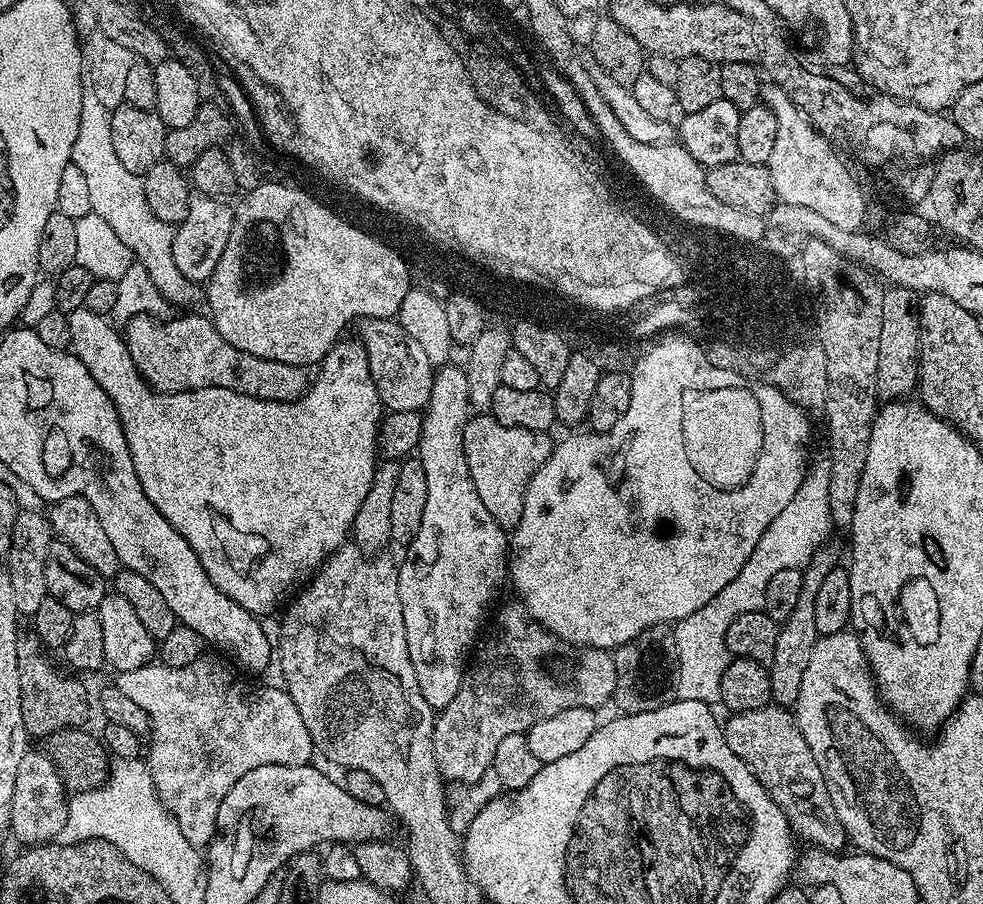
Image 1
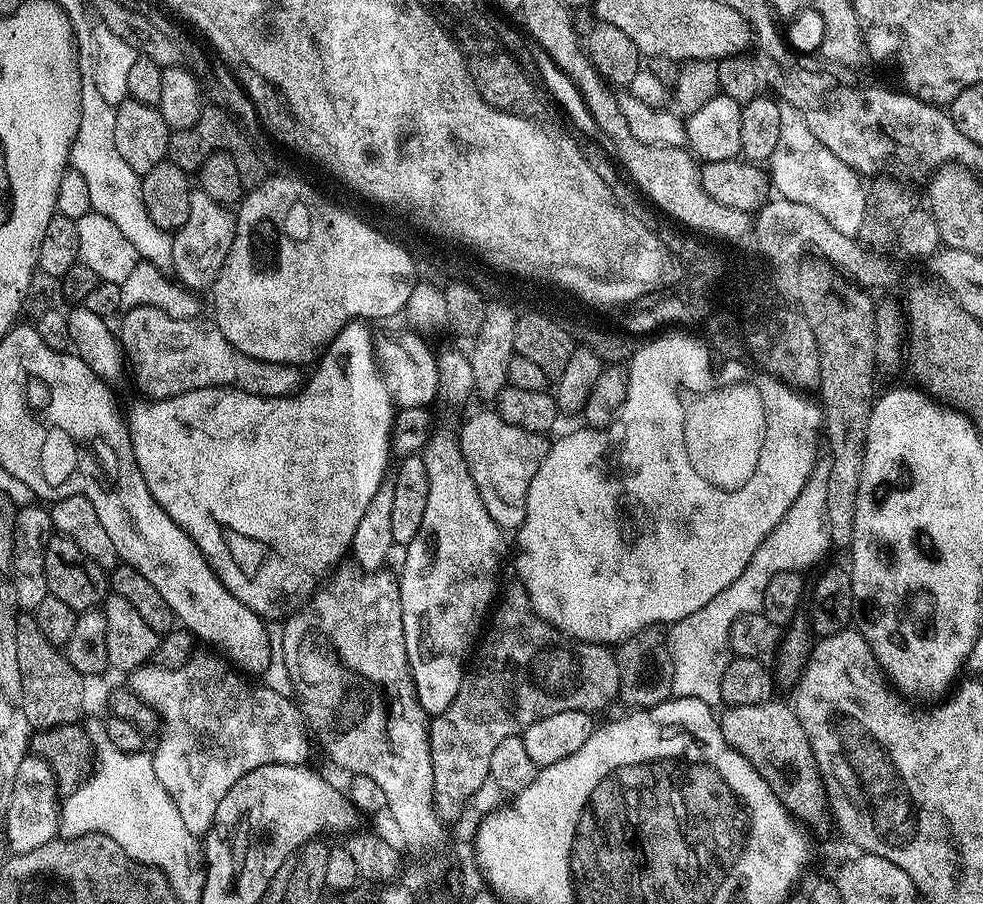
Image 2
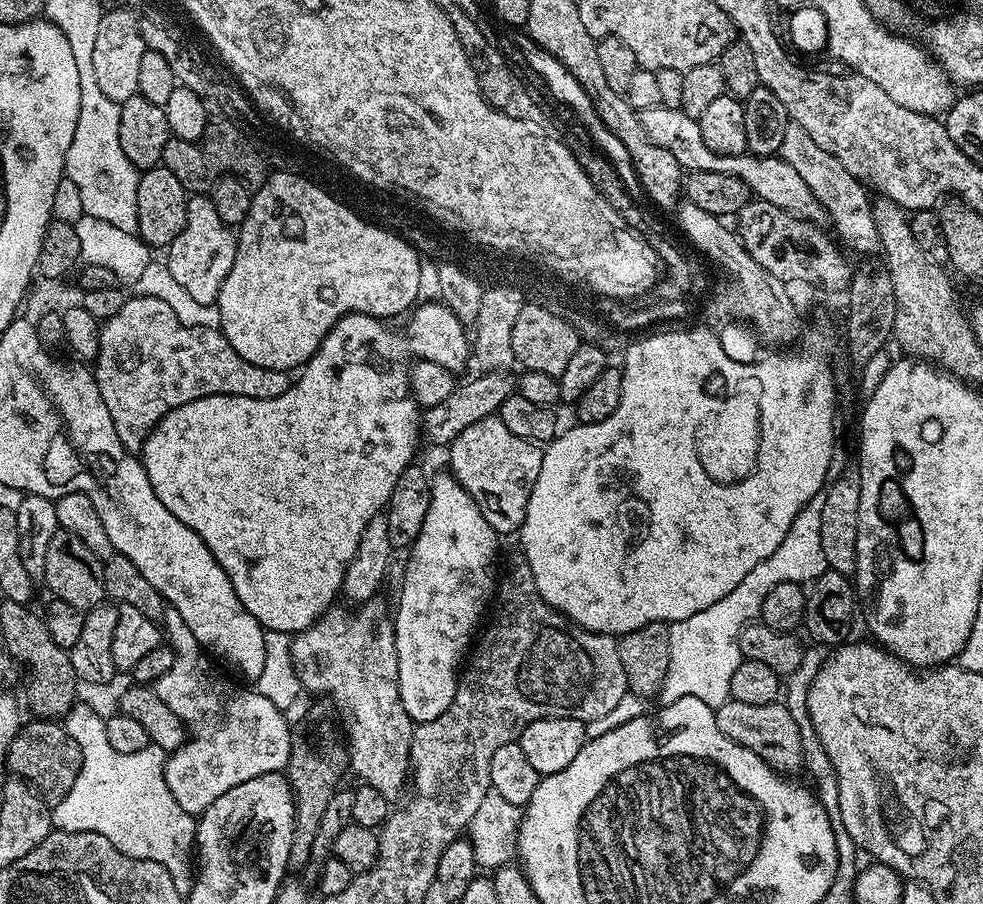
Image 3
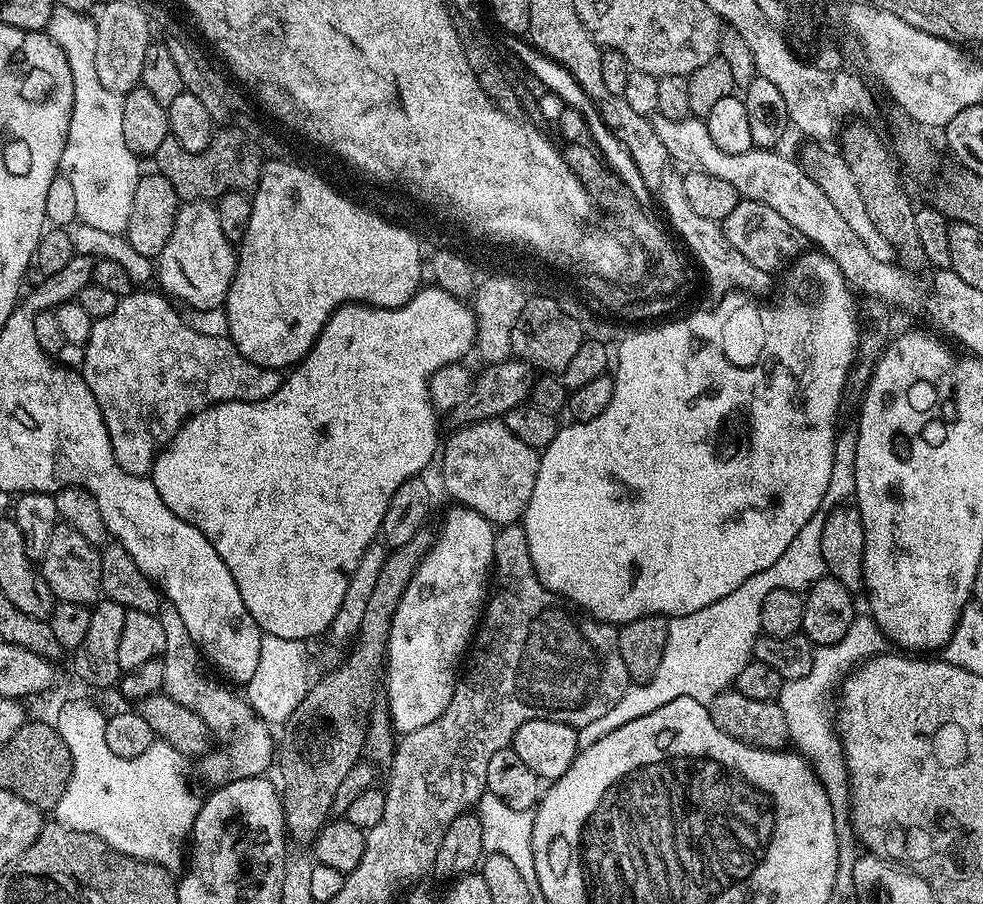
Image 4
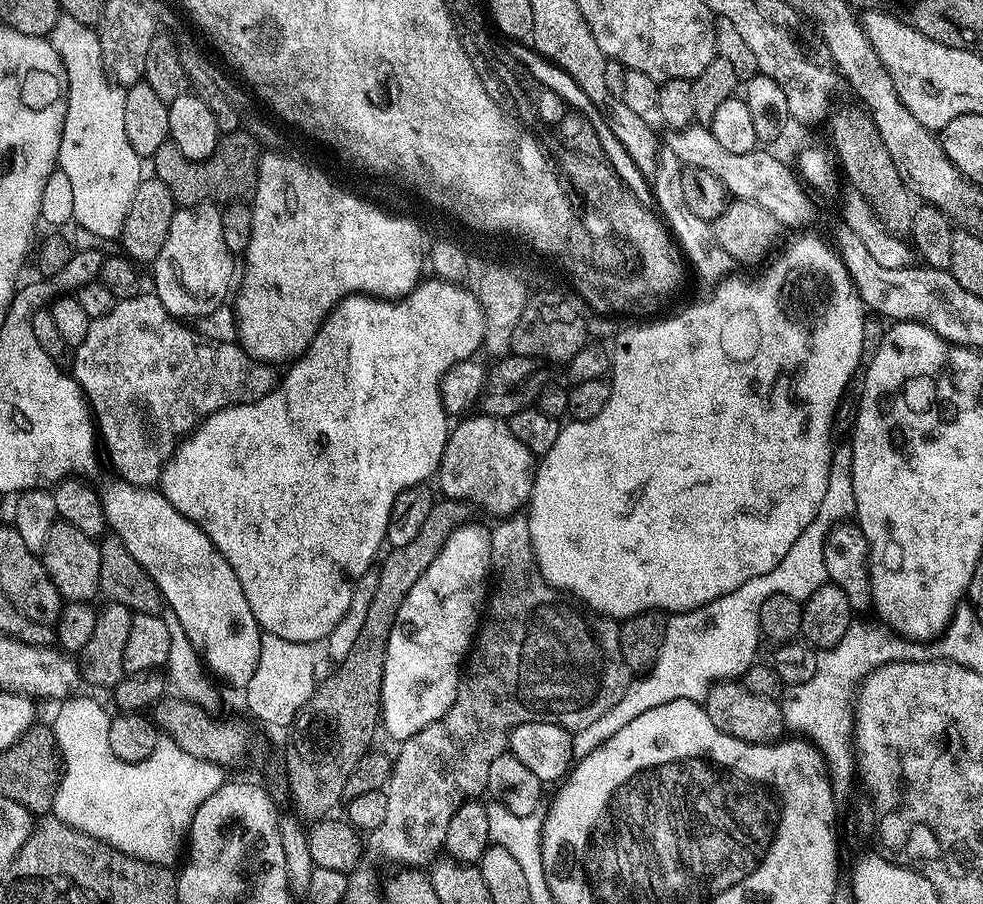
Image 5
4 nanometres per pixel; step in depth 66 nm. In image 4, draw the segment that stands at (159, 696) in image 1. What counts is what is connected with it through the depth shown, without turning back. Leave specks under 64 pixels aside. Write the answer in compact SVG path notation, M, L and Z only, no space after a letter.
M183 626L177 627L177 632L168 637L168 650L166 653L166 663L164 666L164 687L162 689L165 696L174 698L178 706L186 706L186 710L194 710L202 722L206 722L209 733L220 740L228 740L228 752L216 752L203 757L204 768L212 776L217 776L217 781L227 782L233 780L245 780L251 776L264 776L267 768L274 764L274 757L278 752L277 741L272 741L273 729L266 721L248 705L247 699L243 695L235 696L228 688L223 688L206 667L205 657L202 655L198 645L190 638L190 630Z

